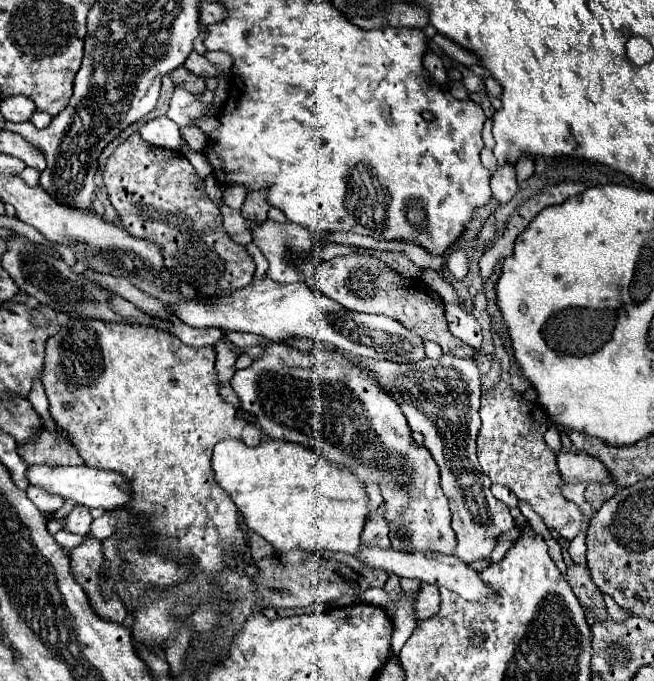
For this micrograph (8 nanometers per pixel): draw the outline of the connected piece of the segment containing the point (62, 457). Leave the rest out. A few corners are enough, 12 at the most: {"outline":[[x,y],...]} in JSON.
{"outline":[[47,429],[23,449],[27,465],[79,465],[81,457],[67,439]]}

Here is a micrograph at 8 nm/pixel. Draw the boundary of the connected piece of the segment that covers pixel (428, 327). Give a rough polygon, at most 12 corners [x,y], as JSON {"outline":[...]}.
{"outline":[[353,253],[317,266],[313,287],[351,311],[387,315],[465,359],[443,299]]}

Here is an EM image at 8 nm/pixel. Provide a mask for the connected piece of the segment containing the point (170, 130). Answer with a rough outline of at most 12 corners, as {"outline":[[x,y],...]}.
{"outline":[[169,117],[139,127],[143,141],[163,149],[179,149],[179,127]]}

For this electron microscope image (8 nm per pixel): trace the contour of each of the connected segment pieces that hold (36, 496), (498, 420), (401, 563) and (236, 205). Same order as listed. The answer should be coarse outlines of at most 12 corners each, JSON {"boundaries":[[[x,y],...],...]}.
{"boundaries":[[[35,487],[25,493],[43,513],[63,507],[59,497],[47,495]],[[501,381],[481,395],[477,457],[491,483],[571,541],[589,519],[563,499],[545,411]],[[363,547],[359,559],[397,577],[487,595],[479,573],[443,553]],[[240,185],[223,191],[223,201],[232,209],[240,209],[246,192]]]}

